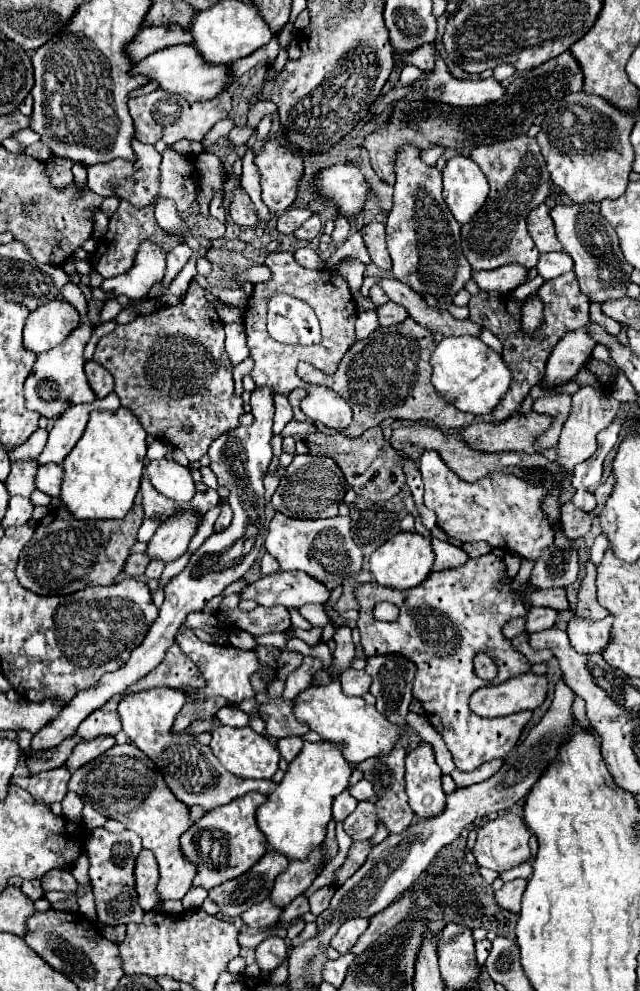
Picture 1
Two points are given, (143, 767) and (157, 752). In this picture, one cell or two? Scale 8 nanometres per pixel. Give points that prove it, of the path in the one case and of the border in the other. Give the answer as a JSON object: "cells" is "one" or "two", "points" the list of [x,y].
{"cells":"two","points":[[129,742],[136,745],[154,762],[162,773],[164,782],[172,791],[172,794],[189,809]]}

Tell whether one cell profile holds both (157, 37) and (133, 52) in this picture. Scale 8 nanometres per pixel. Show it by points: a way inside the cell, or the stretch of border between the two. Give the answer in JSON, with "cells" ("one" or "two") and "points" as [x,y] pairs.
{"cells":"one","points":[[145,48]]}

